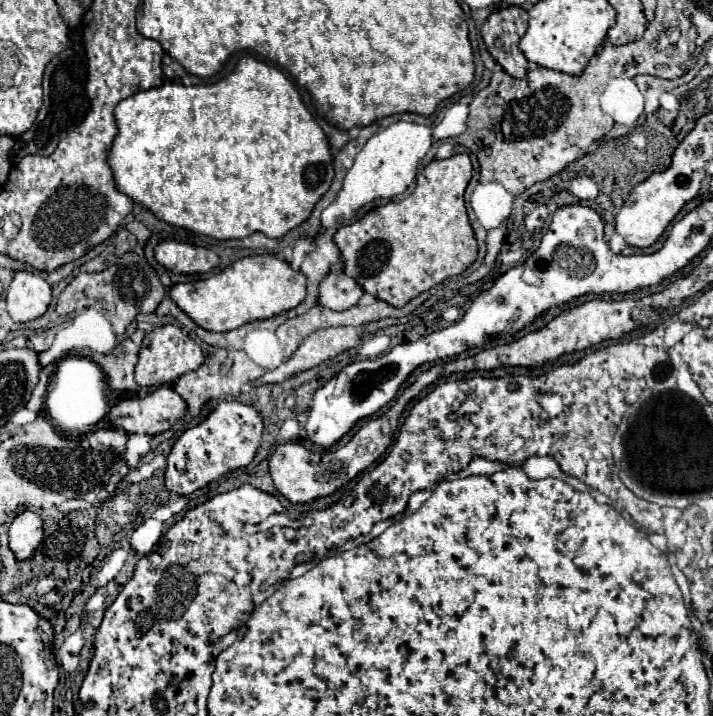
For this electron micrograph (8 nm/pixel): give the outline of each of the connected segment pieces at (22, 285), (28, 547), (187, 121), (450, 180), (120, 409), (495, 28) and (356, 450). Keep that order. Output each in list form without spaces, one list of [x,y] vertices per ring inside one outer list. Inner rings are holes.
[[[16,272],[14,280],[6,292],[6,306],[14,322],[30,322],[40,318],[52,302],[52,288],[50,284],[32,272]]]
[[[24,510],[10,524],[8,536],[10,536],[10,550],[14,552],[14,556],[18,560],[30,560],[44,538],[40,516],[32,510]]]
[[[246,56],[238,62],[238,66],[220,82],[216,84],[200,84],[200,86],[182,86],[166,82],[158,88],[136,92],[128,98],[124,98],[114,108],[114,118],[118,126],[118,134],[108,148],[108,166],[112,170],[116,188],[130,196],[134,202],[142,204],[146,210],[150,210],[158,220],[164,220],[166,224],[186,228],[194,234],[210,236],[216,240],[230,240],[230,238],[246,238],[254,232],[262,232],[268,238],[282,238],[288,230],[300,226],[312,212],[314,204],[326,194],[330,188],[330,182],[334,178],[334,166],[332,166],[332,154],[328,146],[328,138],[324,136],[322,128],[314,122],[312,114],[306,110],[306,106],[300,100],[298,90],[294,84],[274,66],[268,66],[252,56]]]
[[[468,154],[432,160],[416,176],[414,192],[398,202],[374,208],[362,220],[342,226],[334,240],[344,260],[344,272],[362,284],[364,292],[402,308],[420,292],[462,274],[476,262],[478,244],[470,226],[464,192],[472,180]]]
[[[160,386],[138,400],[122,400],[116,404],[108,418],[116,428],[128,434],[160,434],[172,428],[172,424],[184,418],[188,406],[186,400],[172,388]]]
[[[518,6],[502,8],[492,12],[482,24],[482,38],[492,54],[492,58],[514,78],[522,78],[528,72],[528,60],[520,52],[520,22],[518,16],[524,16],[526,30],[526,12]]]
[[[432,366],[430,368],[430,382],[428,382],[428,372],[422,374],[412,386],[408,386],[398,396],[398,400],[390,406],[390,410],[382,418],[378,418],[376,422],[374,420],[366,422],[366,426],[362,426],[360,432],[356,432],[346,446],[342,446],[334,452],[332,450],[312,452],[312,450],[306,450],[304,446],[296,444],[296,442],[276,446],[274,454],[270,456],[270,478],[276,486],[276,490],[282,496],[286,496],[292,504],[306,504],[306,502],[312,502],[312,500],[318,500],[318,498],[326,498],[332,492],[336,492],[338,488],[346,486],[356,474],[364,472],[368,466],[372,466],[386,452],[386,448],[390,444],[390,438],[392,438],[392,432],[398,428],[398,420],[400,420],[402,410],[406,408],[406,404],[414,396],[418,396],[418,392],[422,392],[426,386],[436,382],[436,376],[442,376],[442,366]],[[384,424],[390,428],[388,434],[382,432]]]

